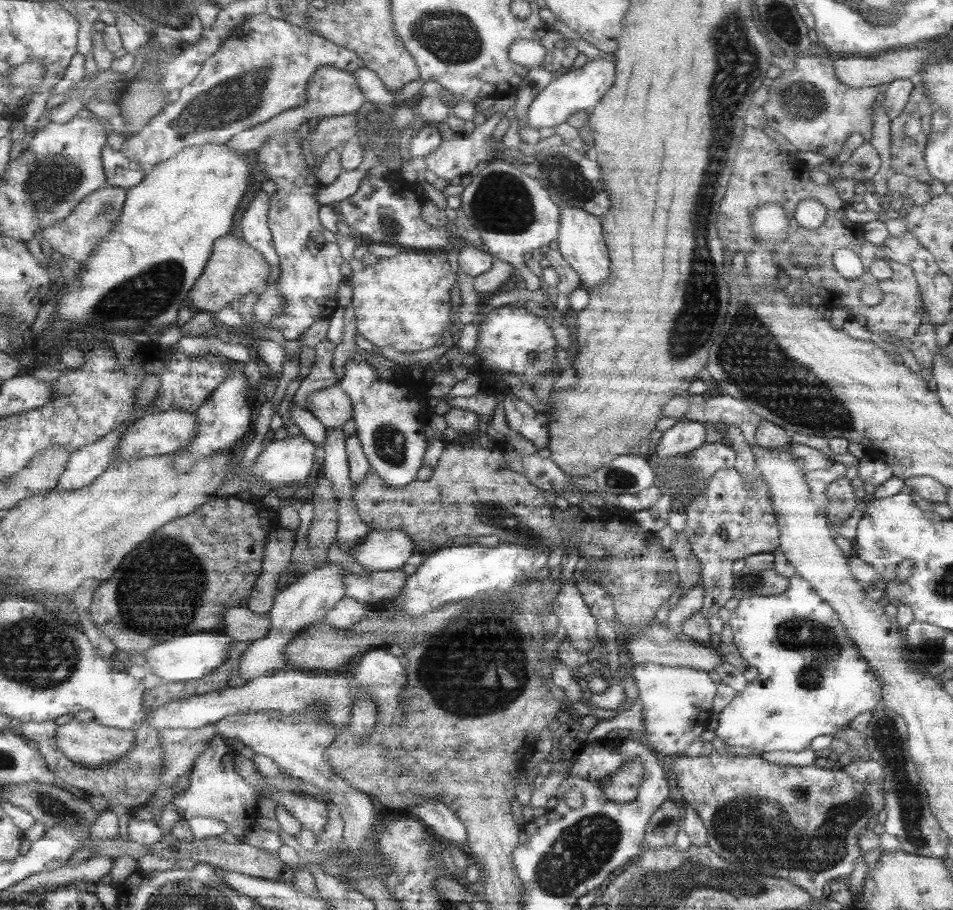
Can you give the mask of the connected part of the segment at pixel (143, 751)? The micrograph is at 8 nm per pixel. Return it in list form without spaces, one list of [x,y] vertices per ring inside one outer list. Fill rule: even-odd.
[[[26,721],[24,724],[24,737],[34,740],[32,742],[41,752],[52,772],[58,774],[65,787],[74,789],[79,794],[104,797],[110,808],[117,805],[128,808],[130,814],[136,813],[141,806],[148,806],[149,802],[156,795],[156,790],[160,788],[164,780],[164,744],[159,728],[156,728],[150,721],[146,721],[137,730],[137,744],[128,757],[122,761],[114,763],[110,767],[94,768],[86,767],[84,764],[72,761],[59,748],[57,732],[61,727],[61,722],[57,721]]]

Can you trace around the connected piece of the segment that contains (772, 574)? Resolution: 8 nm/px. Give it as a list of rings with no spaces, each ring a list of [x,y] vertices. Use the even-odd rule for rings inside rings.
[[[745,567],[741,570],[742,580],[740,584],[734,578],[736,590],[734,593],[736,598],[744,598],[744,596],[757,595],[775,595],[784,592],[788,588],[789,579],[780,576],[773,568],[770,570],[752,570]]]

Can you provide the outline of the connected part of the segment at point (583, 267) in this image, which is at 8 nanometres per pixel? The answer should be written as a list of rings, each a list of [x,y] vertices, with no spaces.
[[[576,206],[562,207],[559,218],[559,233],[554,246],[560,251],[563,259],[580,275],[581,288],[586,291],[602,284],[610,274],[610,259],[603,237],[600,219]]]

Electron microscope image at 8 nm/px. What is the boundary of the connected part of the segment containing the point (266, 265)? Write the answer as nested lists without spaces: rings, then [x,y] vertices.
[[[233,234],[219,238],[215,252],[208,261],[207,272],[191,292],[190,306],[197,311],[208,311],[216,315],[232,303],[244,300],[248,294],[254,294],[262,287],[266,288],[268,280],[272,278],[272,270],[272,264],[264,254],[246,242],[245,238],[241,239]]]

